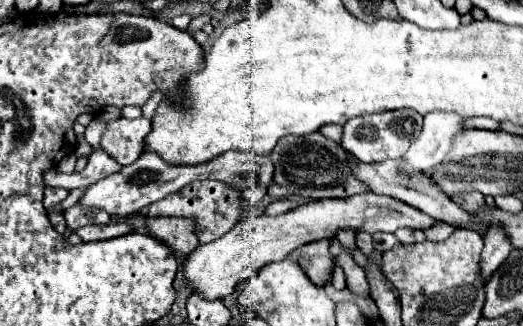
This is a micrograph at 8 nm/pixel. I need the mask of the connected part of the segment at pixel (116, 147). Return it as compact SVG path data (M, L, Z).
M119 118L107 124L101 136L101 148L121 166L133 164L143 152L143 138L151 132L147 118Z

